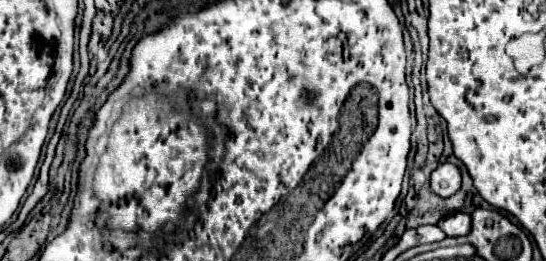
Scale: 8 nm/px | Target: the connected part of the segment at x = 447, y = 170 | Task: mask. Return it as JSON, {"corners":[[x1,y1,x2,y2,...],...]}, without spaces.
{"corners":[[443,163,431,173,431,189,439,197,449,197,461,187,461,171,453,163]]}

